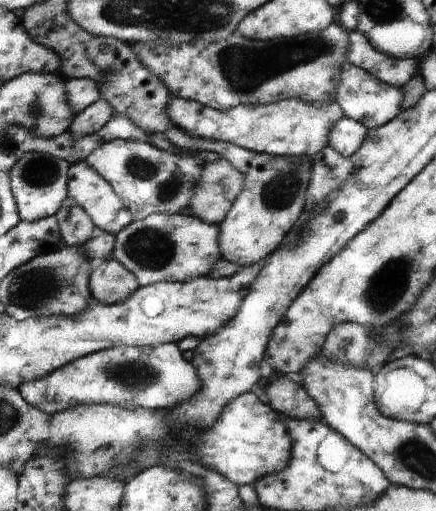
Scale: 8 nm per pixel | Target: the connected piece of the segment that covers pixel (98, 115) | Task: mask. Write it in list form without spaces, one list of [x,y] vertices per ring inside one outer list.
[[[99,98],[97,102],[76,116],[69,131],[73,132],[75,136],[90,136],[102,131],[115,114],[114,105],[107,98]]]

